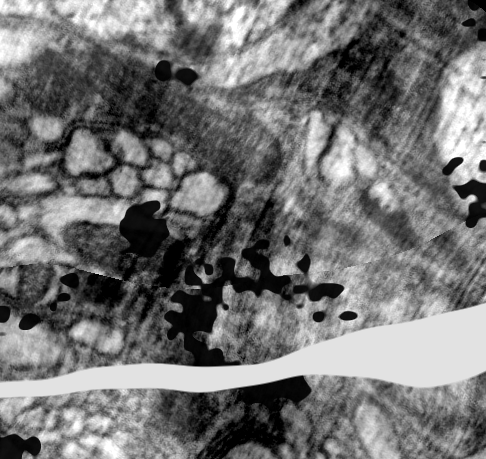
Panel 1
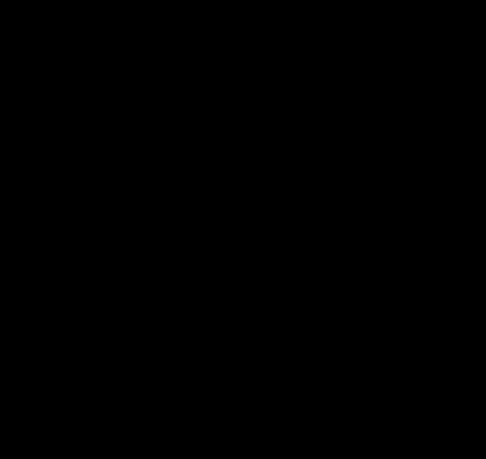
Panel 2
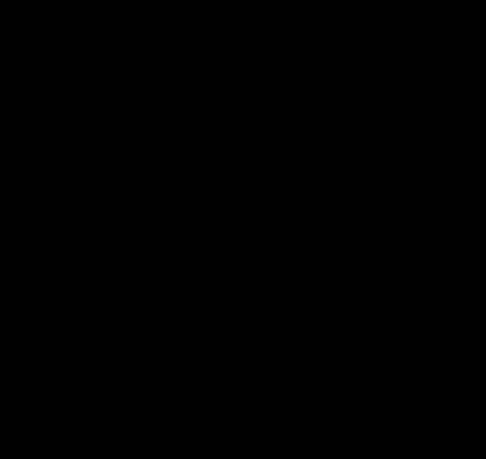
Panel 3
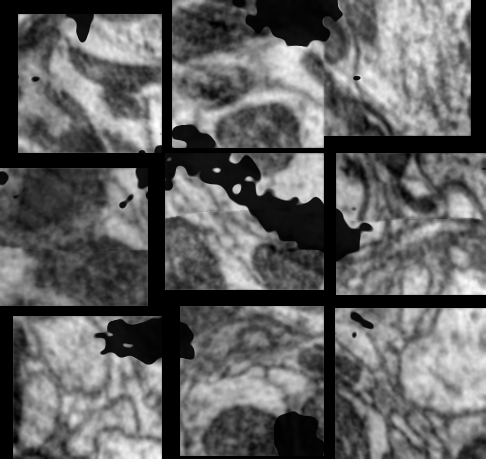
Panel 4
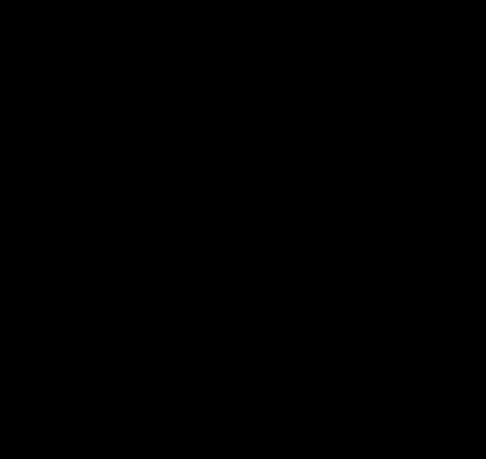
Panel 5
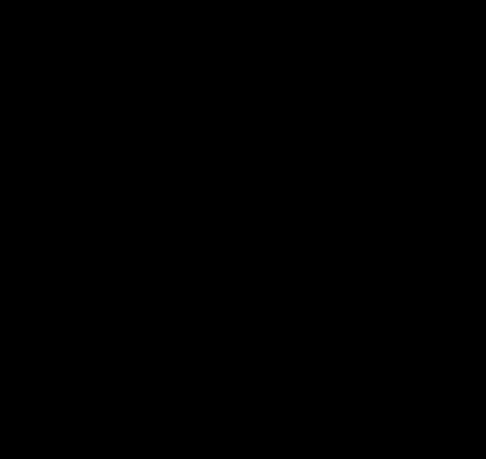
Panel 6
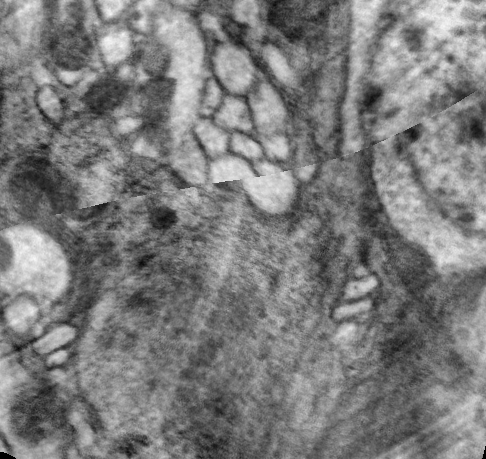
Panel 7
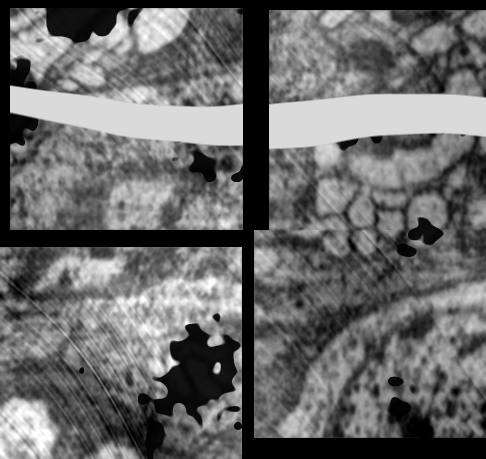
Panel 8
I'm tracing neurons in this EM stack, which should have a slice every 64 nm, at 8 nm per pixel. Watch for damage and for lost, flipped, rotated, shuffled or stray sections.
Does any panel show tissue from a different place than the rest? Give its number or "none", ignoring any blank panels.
4

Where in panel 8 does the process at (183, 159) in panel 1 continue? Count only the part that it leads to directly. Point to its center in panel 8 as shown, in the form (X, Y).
(338, 244)

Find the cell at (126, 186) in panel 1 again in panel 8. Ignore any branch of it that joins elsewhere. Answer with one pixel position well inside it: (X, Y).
(391, 226)

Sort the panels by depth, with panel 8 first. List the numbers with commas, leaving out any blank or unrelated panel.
8, 7, 1

